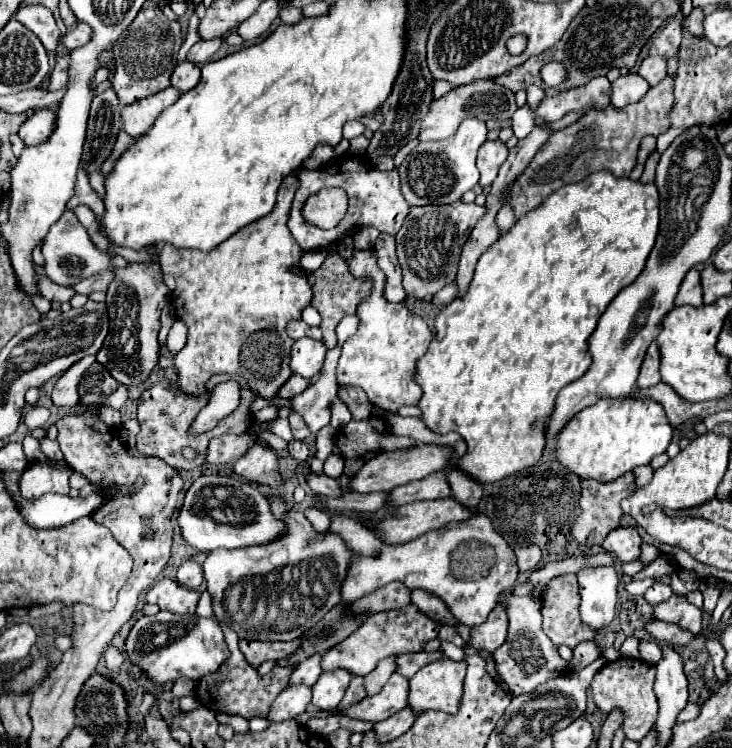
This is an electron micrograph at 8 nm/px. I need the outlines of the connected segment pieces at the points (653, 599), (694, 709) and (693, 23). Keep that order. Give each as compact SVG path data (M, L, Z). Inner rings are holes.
M655 581L655 583L647 589L645 599L647 599L651 605L657 605L657 603L667 601L671 595L673 595L673 591L671 591L669 585L665 585L665 583L661 583L661 581Z
M687 703L687 707L679 713L679 723L695 719L695 717L699 717L699 713L701 713L701 705L699 703Z
M693 9L691 15L685 17L683 27L685 27L691 35L701 37L701 35L703 35L703 21L701 21L701 19L703 19L703 11L701 11L701 9Z

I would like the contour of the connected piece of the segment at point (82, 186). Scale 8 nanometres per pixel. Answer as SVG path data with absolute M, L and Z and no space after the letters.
M85 171L77 173L77 183L75 183L75 195L71 197L71 201L67 203L67 209L75 209L77 205L89 205L91 211L95 213L97 221L103 219L105 213L105 203L103 199L93 191L93 187L89 185L89 177L85 175Z

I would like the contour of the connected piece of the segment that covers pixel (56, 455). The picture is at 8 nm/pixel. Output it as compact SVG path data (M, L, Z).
M45 437L40 441L40 448L42 452L49 458L54 460L62 460L63 454L60 450L59 444L56 440L52 441Z

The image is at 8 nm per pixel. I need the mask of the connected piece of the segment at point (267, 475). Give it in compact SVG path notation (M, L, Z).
M253 445L235 465L233 471L245 481L265 483L271 487L281 485L281 473L277 465L277 451L265 445Z

